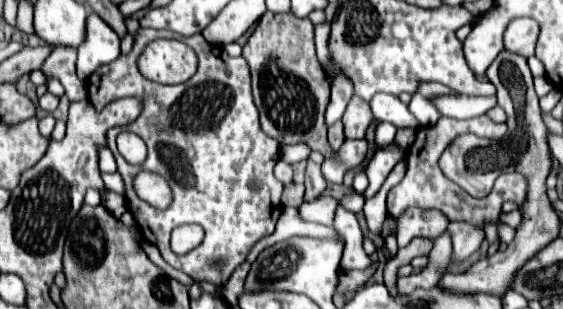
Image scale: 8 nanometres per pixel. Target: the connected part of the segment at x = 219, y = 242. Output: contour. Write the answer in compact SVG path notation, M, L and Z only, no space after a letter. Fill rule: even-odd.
M142 28L128 56L120 56L118 60L100 66L88 78L88 100L98 112L124 96L142 98L146 104L144 112L128 126L110 128L106 138L108 148L116 158L118 172L126 182L128 210L132 212L138 230L148 242L158 246L162 258L170 266L186 272L194 280L206 280L222 286L234 268L244 262L252 244L274 232L280 216L280 206L274 204L274 200L280 200L282 184L272 174L272 168L278 162L280 144L266 136L260 128L258 110L252 102L248 64L242 56L230 58L220 46L208 44L202 34L184 38L168 30ZM158 38L180 40L196 52L198 70L188 82L164 86L140 74L138 58L144 48ZM122 130L130 130L146 142L148 158L142 166L130 166L118 154L116 136ZM142 170L150 170L166 178L170 188L176 188L172 204L166 210L158 210L148 202L138 200L134 192L134 178ZM190 222L202 224L206 232L204 242L188 254L178 256L170 250L170 232L176 226Z

